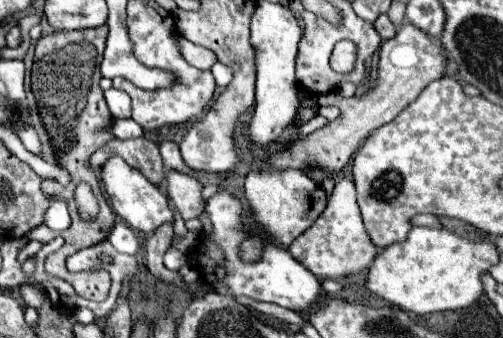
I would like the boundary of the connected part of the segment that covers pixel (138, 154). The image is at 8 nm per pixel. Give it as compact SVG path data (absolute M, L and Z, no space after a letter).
M143 136L127 140L115 137L106 146L96 150L88 158L88 164L96 172L100 172L104 162L108 158L112 158L112 156L122 156L132 168L142 172L152 184L156 184L156 186L162 184L164 166L162 166L162 158L160 158L159 145L154 141L148 140Z

